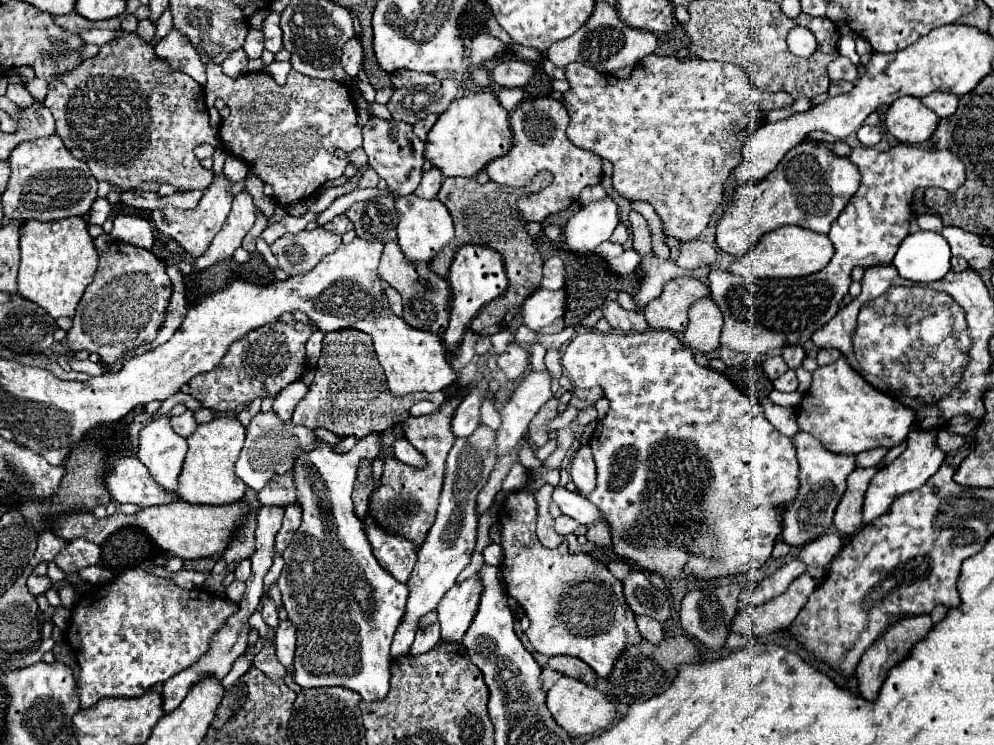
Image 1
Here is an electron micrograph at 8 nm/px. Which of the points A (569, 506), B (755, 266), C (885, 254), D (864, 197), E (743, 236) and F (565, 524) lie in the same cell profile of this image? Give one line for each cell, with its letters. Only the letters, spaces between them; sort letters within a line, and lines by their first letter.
A
B
C D
E
F

